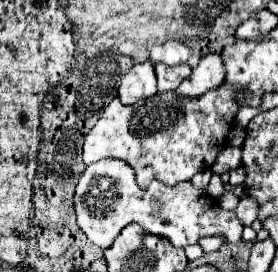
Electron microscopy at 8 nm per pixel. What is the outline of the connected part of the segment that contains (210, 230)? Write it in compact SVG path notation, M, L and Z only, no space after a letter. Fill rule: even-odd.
M116 158L98 160L86 168L86 172L80 176L80 182L76 186L74 204L76 204L78 226L88 236L88 240L100 246L102 250L106 250L120 234L120 230L132 222L140 224L150 234L168 238L176 248L198 244L200 238L216 236L216 234L236 244L242 239L244 228L235 211L221 208L214 198L210 198L204 190L194 188L190 182L176 184L174 188L168 188L164 184L160 184L158 188L158 184L152 184L152 188L148 188L146 192L140 190L138 186L134 186L132 168L128 168L126 162ZM100 184L108 184L108 188L104 190L104 208L92 208L92 204L88 204L88 196L92 196L92 192L96 192Z

